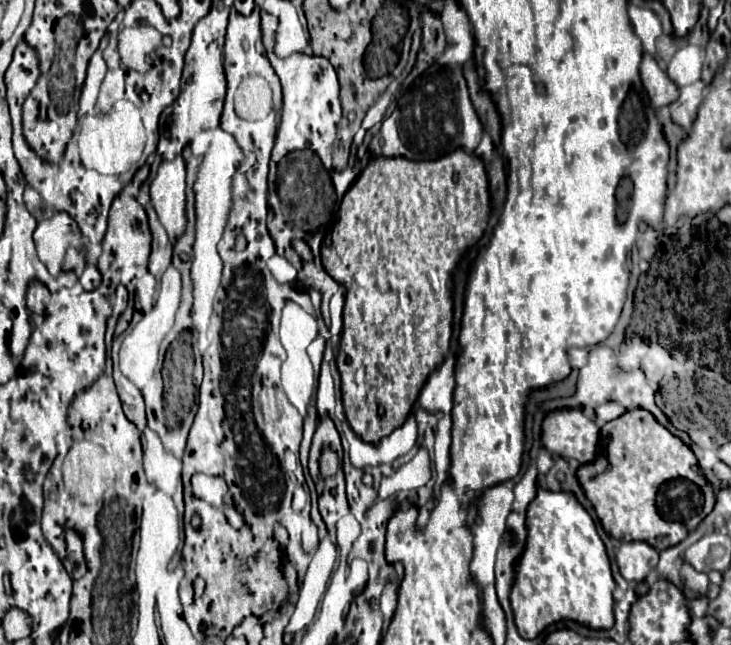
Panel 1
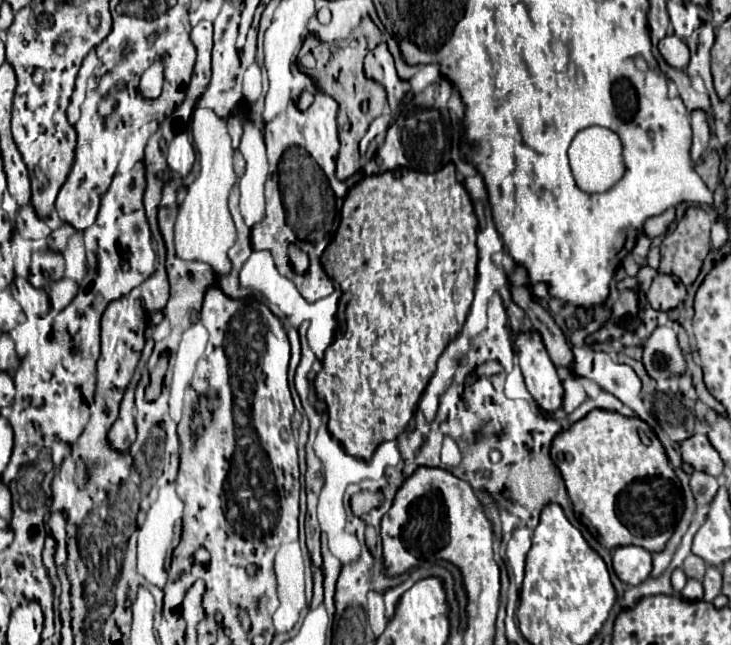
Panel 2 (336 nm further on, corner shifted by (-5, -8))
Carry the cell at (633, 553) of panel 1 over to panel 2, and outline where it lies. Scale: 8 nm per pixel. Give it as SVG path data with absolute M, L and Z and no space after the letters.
M617 547L613 553L613 571L625 585L639 585L651 575L651 553L643 547Z

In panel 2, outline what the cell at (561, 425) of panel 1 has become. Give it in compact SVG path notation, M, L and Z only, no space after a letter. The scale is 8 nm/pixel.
M521 331L515 335L515 355L521 367L527 391L533 395L535 403L555 413L563 403L563 385L557 377L555 365L551 363L543 339L537 331Z

